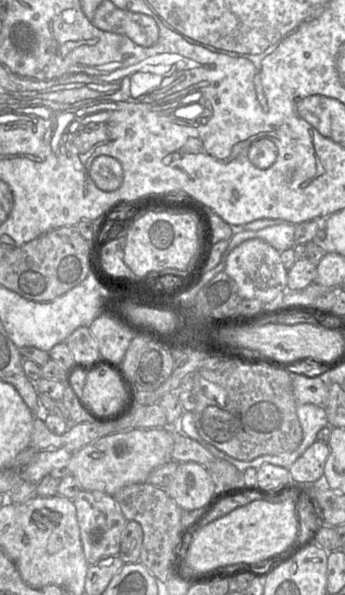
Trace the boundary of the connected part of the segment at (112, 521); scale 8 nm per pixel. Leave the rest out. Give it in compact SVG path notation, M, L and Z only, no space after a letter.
M82 490L73 502L77 512L81 543L88 564L94 565L107 555L118 555L127 520L114 497L100 491Z

